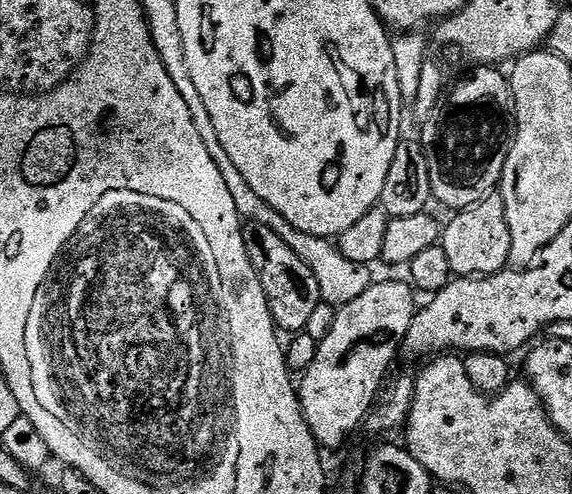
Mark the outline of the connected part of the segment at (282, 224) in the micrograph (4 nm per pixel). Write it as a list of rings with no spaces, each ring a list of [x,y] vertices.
[[[241,188],[236,191],[236,196],[237,211],[242,223],[254,222],[263,224],[263,228],[271,228],[271,232],[275,232],[275,236],[279,236],[279,240],[283,240],[283,244],[287,244],[287,248],[291,248],[291,252],[295,252],[295,256],[299,256],[299,260],[303,260],[303,264],[311,268],[311,276],[315,276],[315,284],[319,284],[321,300],[326,307],[328,305],[333,306],[332,308],[346,306],[351,304],[351,300],[355,300],[355,296],[363,296],[363,292],[367,292],[371,284],[371,277],[369,278],[371,270],[368,265],[347,260],[330,239],[316,238],[307,232],[299,232],[299,228],[287,224],[287,220],[283,220],[283,216],[279,216],[279,212],[275,212],[275,208],[271,208],[271,204],[267,204],[267,200],[259,196],[259,192]]]

